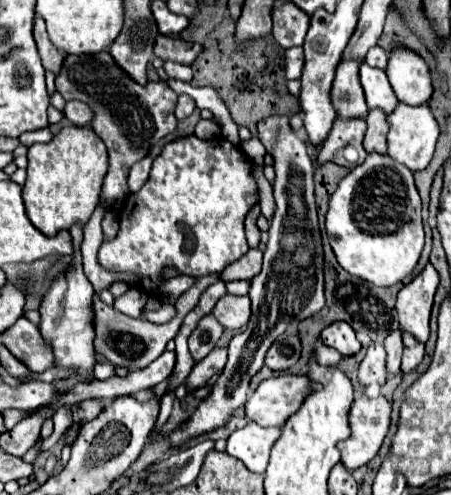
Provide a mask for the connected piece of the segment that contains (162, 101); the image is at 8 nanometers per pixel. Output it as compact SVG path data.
M108 51L96 55L66 55L62 69L56 77L56 89L62 97L80 99L84 103L92 103L92 127L102 137L108 147L110 169L104 179L100 205L108 213L116 199L126 197L128 185L126 177L132 165L150 155L154 141L162 141L166 135L174 133L178 127L178 119L174 115L178 95L166 81L150 81L146 85L136 83Z

